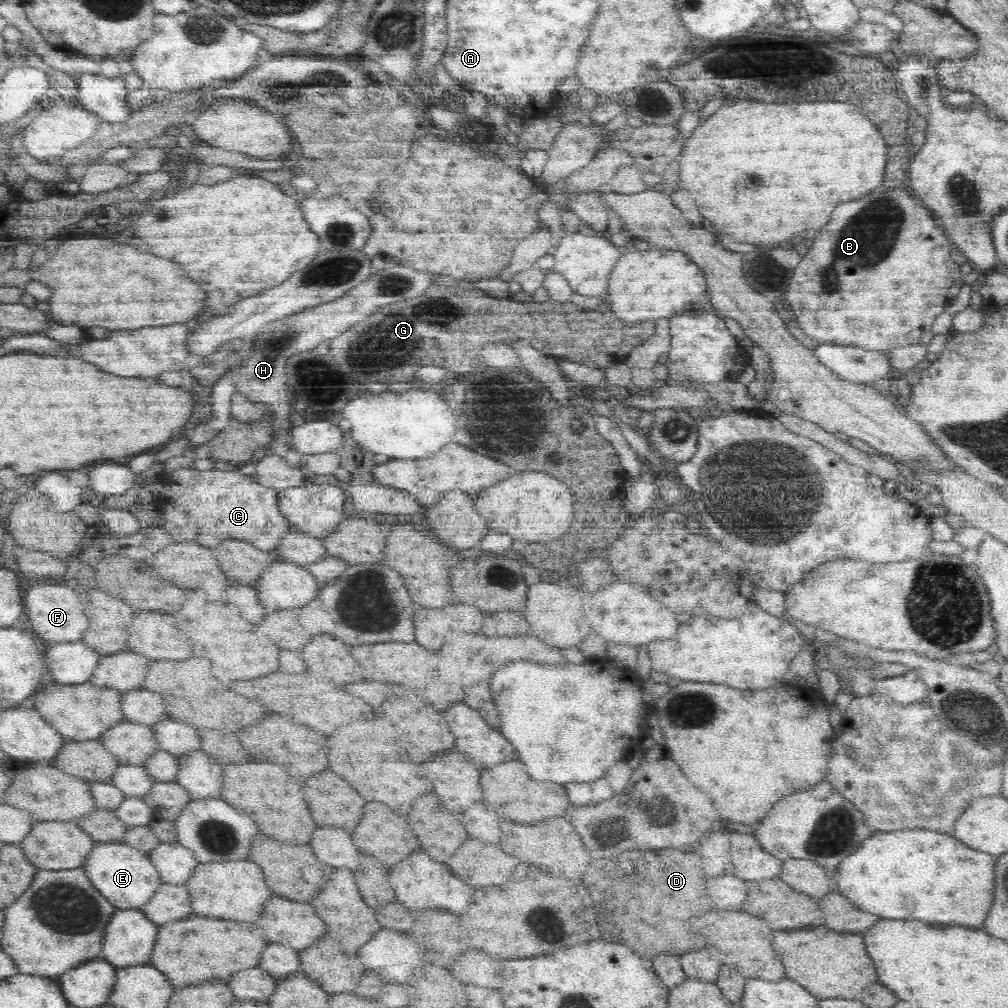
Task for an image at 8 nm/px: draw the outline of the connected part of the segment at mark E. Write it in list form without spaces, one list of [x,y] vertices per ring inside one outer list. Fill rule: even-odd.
[[[118,841],[97,843],[82,867],[102,896],[108,898],[112,906],[122,910],[124,908],[140,909],[163,885],[157,868],[147,854],[136,847]]]

